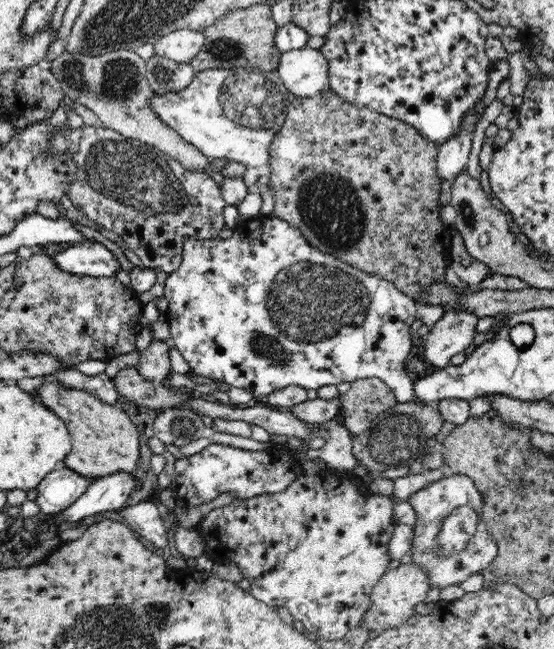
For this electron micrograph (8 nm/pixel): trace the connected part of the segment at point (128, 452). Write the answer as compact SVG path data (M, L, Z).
M48 381L37 388L38 400L62 419L69 430L72 448L63 465L82 477L96 480L119 472L135 475L140 458L140 424L131 414L115 405L102 402L84 390L68 389L58 381Z

